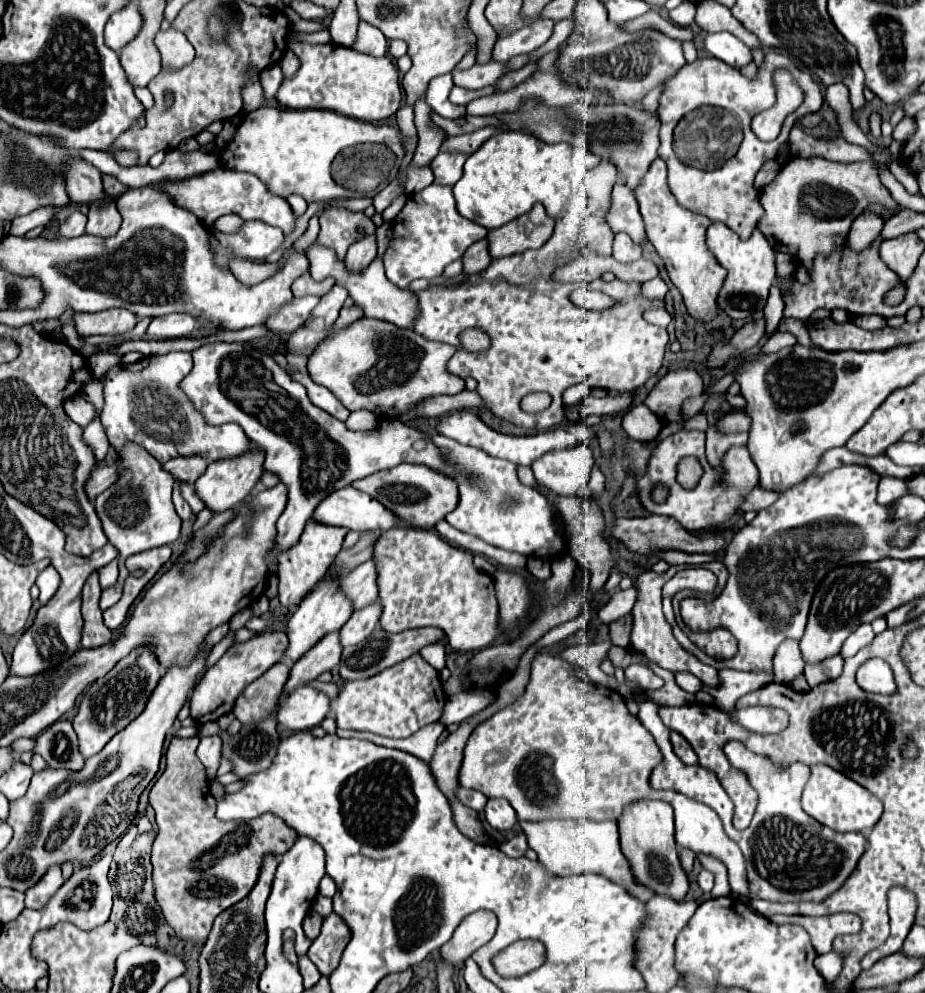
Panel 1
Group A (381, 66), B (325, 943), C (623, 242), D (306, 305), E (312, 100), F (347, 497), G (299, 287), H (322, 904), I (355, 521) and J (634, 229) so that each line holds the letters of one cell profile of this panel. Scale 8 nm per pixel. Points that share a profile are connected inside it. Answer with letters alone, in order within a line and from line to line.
A E
B
C
D
F I
G
H
J

